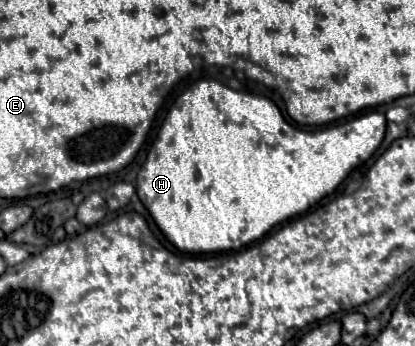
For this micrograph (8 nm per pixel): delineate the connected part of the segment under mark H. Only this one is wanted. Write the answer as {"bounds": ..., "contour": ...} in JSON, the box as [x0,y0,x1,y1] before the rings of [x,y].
{"bounds":[137,79,387,254],"contour":[[[203,79],[203,81],[197,81],[192,84],[171,107],[171,111],[167,113],[161,129],[159,129],[159,135],[147,155],[147,161],[145,165],[141,167],[139,175],[137,175],[137,195],[141,199],[141,203],[149,209],[151,217],[155,219],[155,223],[159,225],[159,229],[163,231],[163,235],[181,251],[185,251],[188,254],[211,254],[219,253],[219,251],[237,251],[253,241],[259,241],[265,233],[269,233],[277,223],[283,223],[295,215],[301,215],[305,211],[309,211],[313,205],[317,205],[323,197],[331,195],[341,183],[343,179],[359,165],[363,165],[375,151],[377,147],[381,145],[383,137],[385,137],[385,127],[387,127],[387,119],[383,113],[367,113],[367,115],[361,115],[361,117],[355,117],[353,121],[349,123],[343,123],[343,125],[335,125],[335,127],[327,127],[327,129],[321,129],[317,133],[305,133],[305,131],[299,131],[295,127],[291,127],[279,107],[267,99],[267,97],[261,97],[261,95],[251,95],[251,93],[241,93],[241,91],[233,91],[229,87],[225,87],[223,83],[219,81],[213,81],[213,79]]]}

